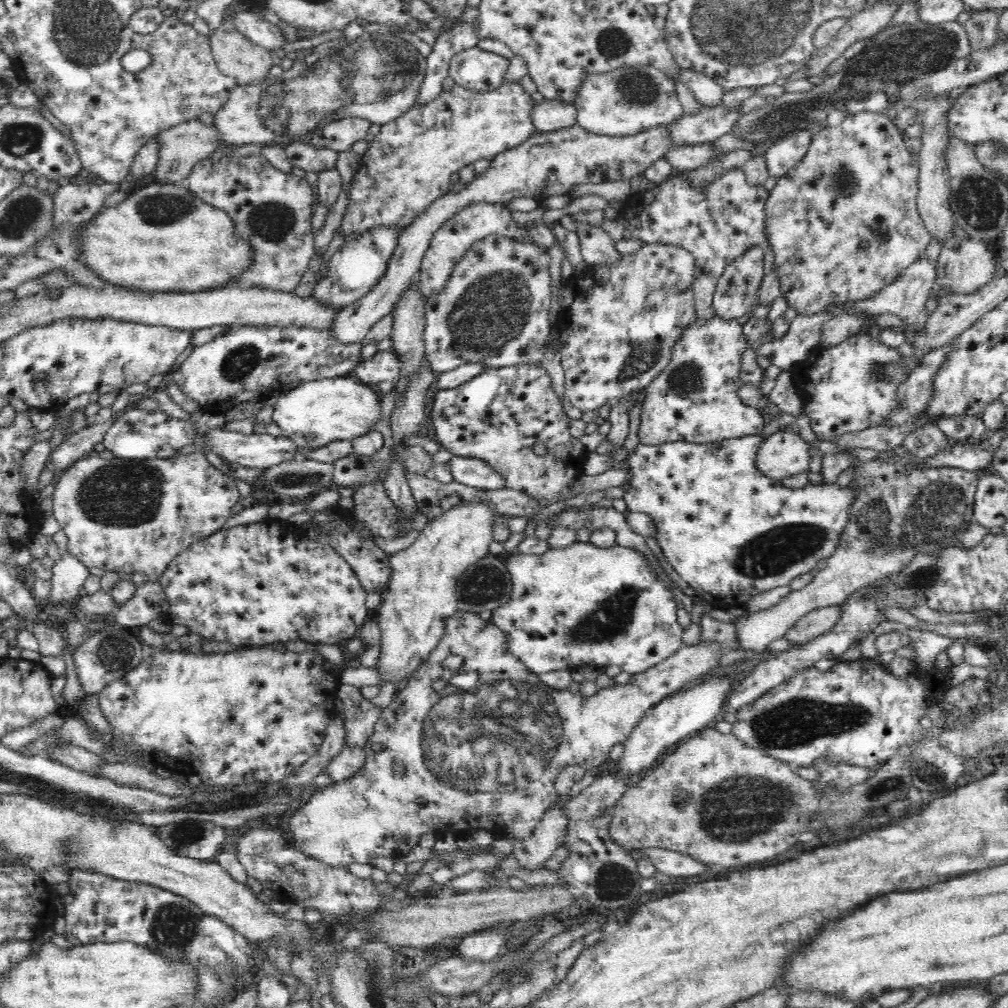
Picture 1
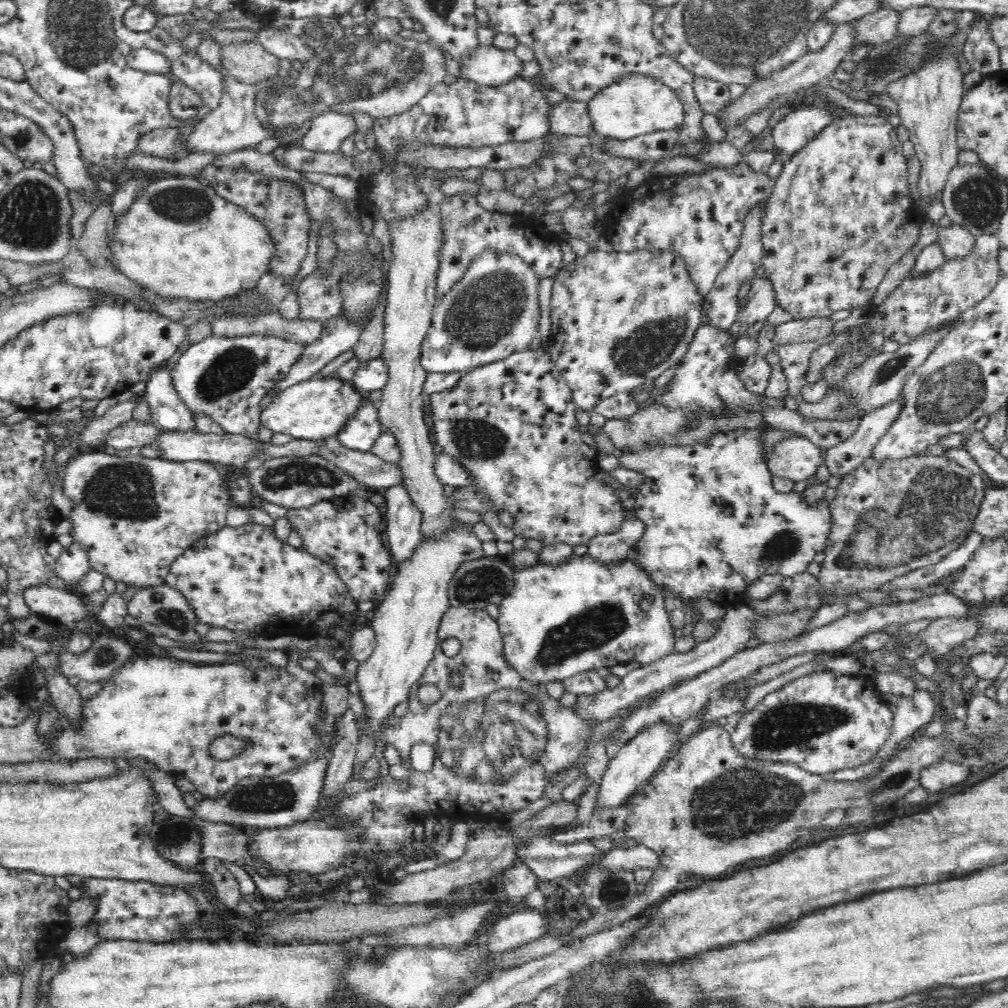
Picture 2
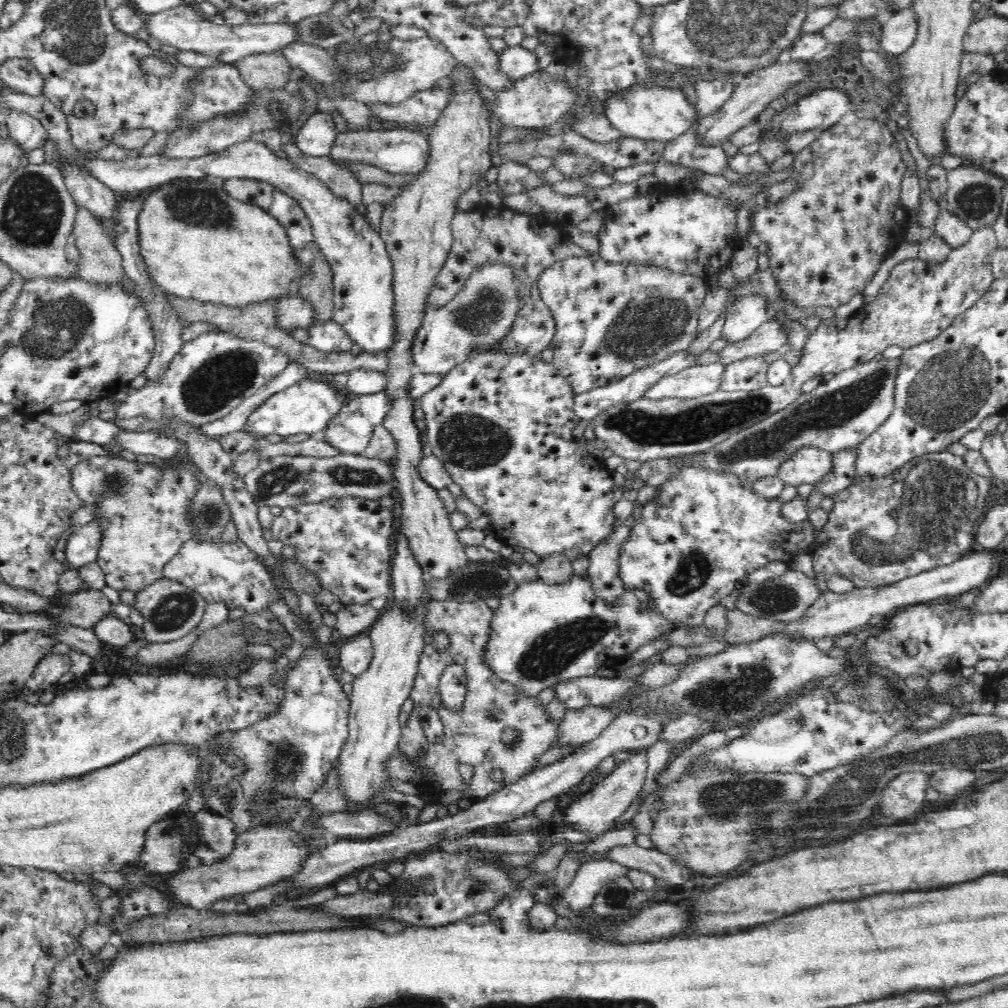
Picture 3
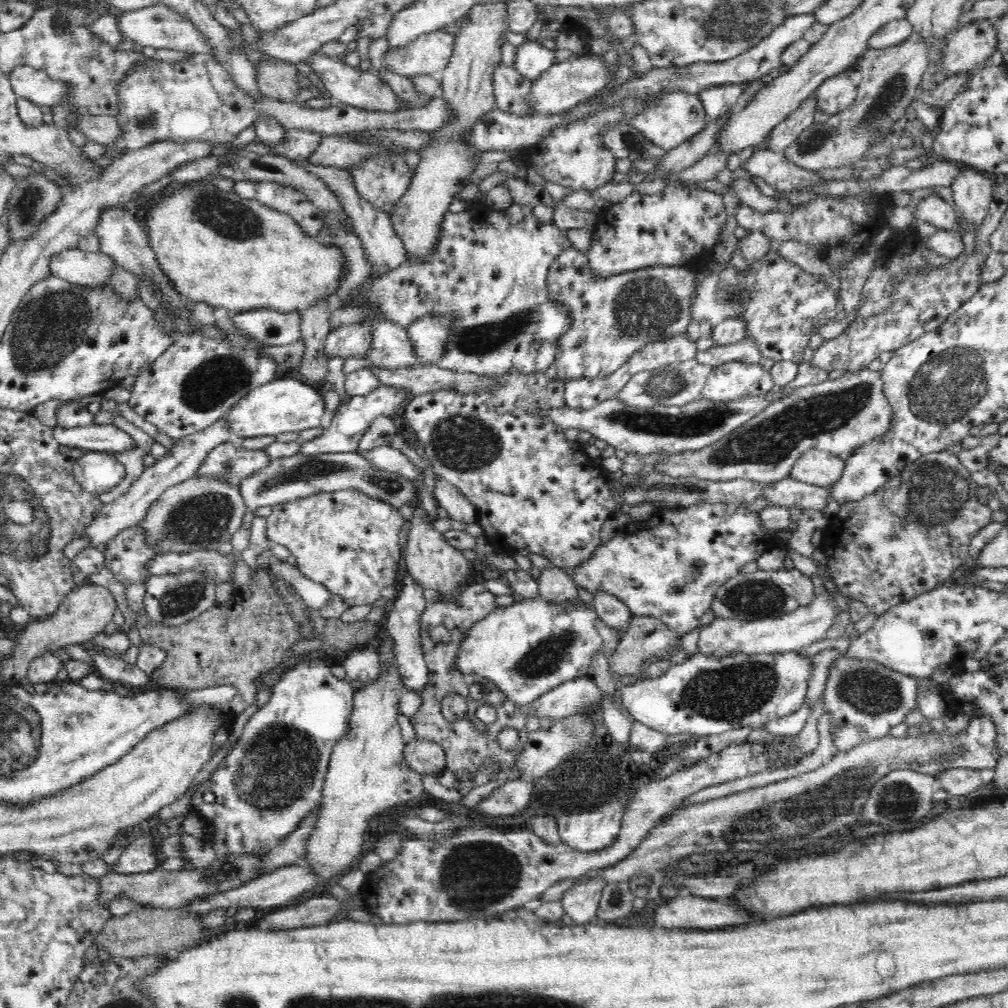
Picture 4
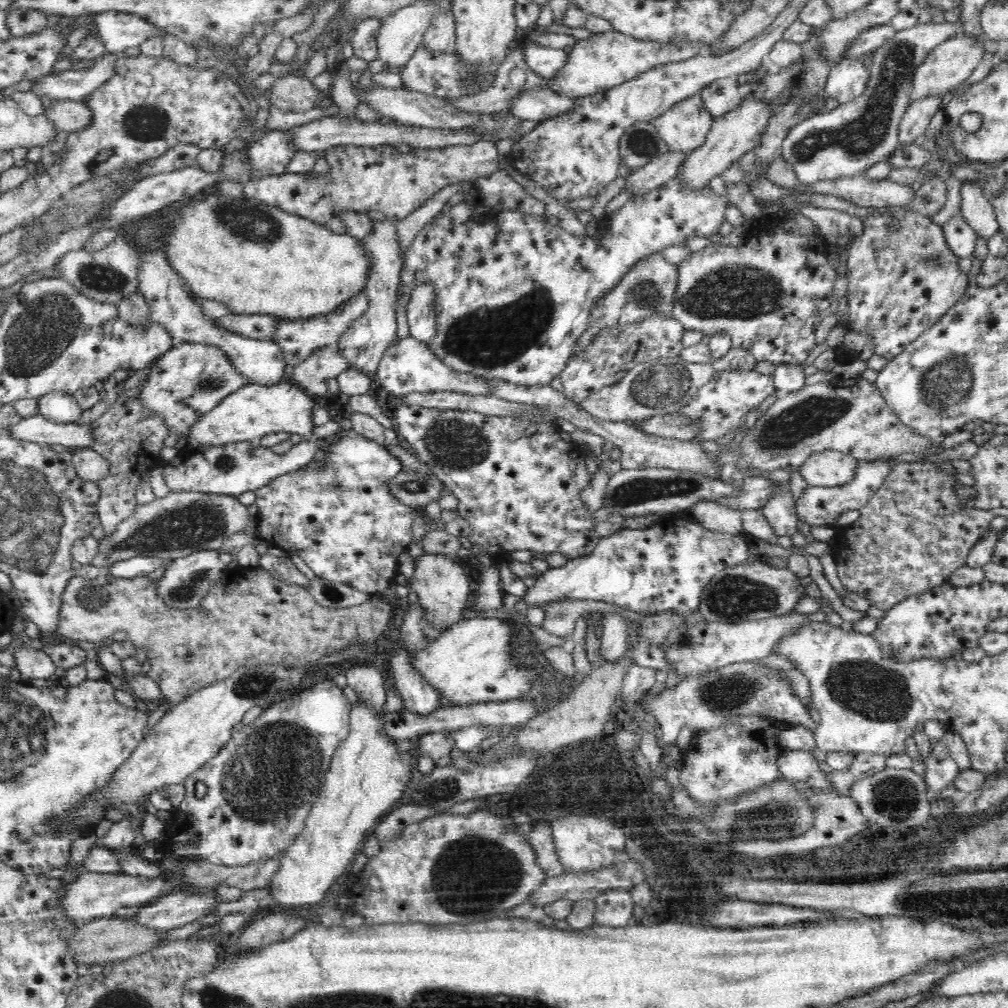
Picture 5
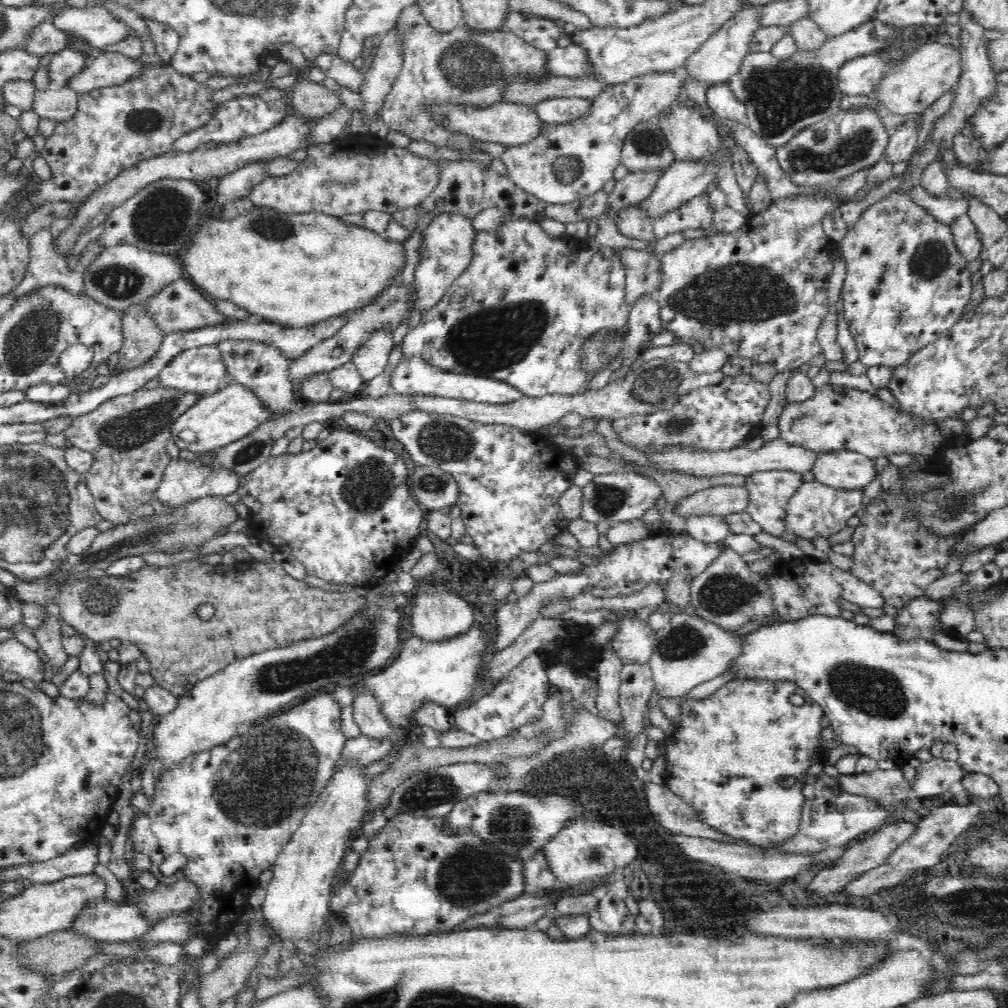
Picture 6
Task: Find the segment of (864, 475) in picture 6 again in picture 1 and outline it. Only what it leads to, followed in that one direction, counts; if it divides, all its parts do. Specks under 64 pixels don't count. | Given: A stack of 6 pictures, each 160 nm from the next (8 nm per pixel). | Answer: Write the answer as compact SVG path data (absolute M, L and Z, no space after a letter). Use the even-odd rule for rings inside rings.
M780 429L758 450L756 465L769 478L782 480L810 471L810 445L800 435Z

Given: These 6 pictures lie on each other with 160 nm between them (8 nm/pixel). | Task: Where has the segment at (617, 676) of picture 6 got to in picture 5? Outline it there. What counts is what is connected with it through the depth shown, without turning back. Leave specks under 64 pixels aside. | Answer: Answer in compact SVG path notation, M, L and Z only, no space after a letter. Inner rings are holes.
M603 613L602 617L601 658L610 664L618 664L627 653L629 622L620 613Z

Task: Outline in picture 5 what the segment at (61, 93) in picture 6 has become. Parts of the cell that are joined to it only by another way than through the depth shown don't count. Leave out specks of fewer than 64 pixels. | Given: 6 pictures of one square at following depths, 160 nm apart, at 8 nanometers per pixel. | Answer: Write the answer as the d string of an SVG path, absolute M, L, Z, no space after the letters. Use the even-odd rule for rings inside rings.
M54 99L48 110L43 114L55 126L56 129L77 131L85 127L91 119L90 109L82 101L72 99Z

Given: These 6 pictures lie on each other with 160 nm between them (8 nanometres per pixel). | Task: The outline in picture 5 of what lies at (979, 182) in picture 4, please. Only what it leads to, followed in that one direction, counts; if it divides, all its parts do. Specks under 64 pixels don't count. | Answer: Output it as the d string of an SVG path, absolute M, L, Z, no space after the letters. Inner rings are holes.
M963 183L961 198L960 212L978 238L988 241L1001 232L995 210L982 188L972 183Z

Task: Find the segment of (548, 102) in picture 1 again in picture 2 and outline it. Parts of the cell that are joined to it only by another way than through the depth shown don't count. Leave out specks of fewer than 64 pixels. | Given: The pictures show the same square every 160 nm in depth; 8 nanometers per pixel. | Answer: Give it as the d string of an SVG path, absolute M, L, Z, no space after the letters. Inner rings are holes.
M565 98L550 108L550 132L564 136L588 136L594 130L588 103Z

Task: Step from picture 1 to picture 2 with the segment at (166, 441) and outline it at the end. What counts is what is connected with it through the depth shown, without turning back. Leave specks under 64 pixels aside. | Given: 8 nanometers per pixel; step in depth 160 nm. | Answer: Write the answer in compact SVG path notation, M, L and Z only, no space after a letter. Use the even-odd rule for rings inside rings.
M131 419L126 424L108 431L101 446L110 446L116 450L129 450L138 453L142 446L155 446L155 436L160 432L151 423L138 423Z

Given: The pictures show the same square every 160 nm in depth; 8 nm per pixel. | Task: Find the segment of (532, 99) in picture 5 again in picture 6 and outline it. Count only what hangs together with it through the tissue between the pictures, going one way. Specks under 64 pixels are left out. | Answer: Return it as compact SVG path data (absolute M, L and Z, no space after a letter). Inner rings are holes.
M562 97L541 100L535 111L547 124L570 124L576 120L584 120L590 116L592 99L578 97Z

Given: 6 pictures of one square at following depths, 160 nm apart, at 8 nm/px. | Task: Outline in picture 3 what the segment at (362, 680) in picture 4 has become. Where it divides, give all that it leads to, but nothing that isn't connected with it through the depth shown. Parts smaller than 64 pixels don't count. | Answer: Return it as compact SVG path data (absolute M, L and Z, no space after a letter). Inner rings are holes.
M358 634L350 637L340 649L339 664L356 678L370 668L373 654L374 647L369 635Z

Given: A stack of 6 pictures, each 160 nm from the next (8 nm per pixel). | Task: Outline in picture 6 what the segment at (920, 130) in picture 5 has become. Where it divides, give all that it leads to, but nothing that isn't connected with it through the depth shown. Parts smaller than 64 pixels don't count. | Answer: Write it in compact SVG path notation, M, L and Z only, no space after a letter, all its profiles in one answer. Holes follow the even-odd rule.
M916 119L900 123L895 133L890 136L888 146L884 149L881 160L885 160L892 165L896 162L902 162L902 160L908 162L917 148L920 130L921 125L916 123Z

